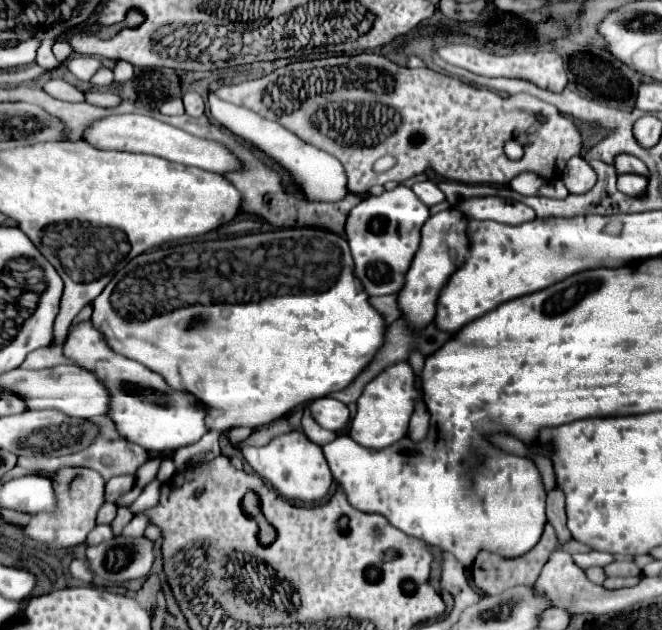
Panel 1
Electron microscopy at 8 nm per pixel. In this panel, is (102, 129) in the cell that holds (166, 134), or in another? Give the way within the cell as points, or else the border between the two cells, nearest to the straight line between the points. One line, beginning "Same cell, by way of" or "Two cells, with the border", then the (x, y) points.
Same cell, by way of (134, 131)

